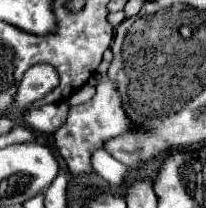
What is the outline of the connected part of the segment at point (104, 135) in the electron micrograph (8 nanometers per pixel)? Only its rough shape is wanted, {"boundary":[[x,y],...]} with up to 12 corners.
{"boundary":[[116,83],[70,107],[56,147],[72,177],[92,173],[92,153],[134,131]]}

